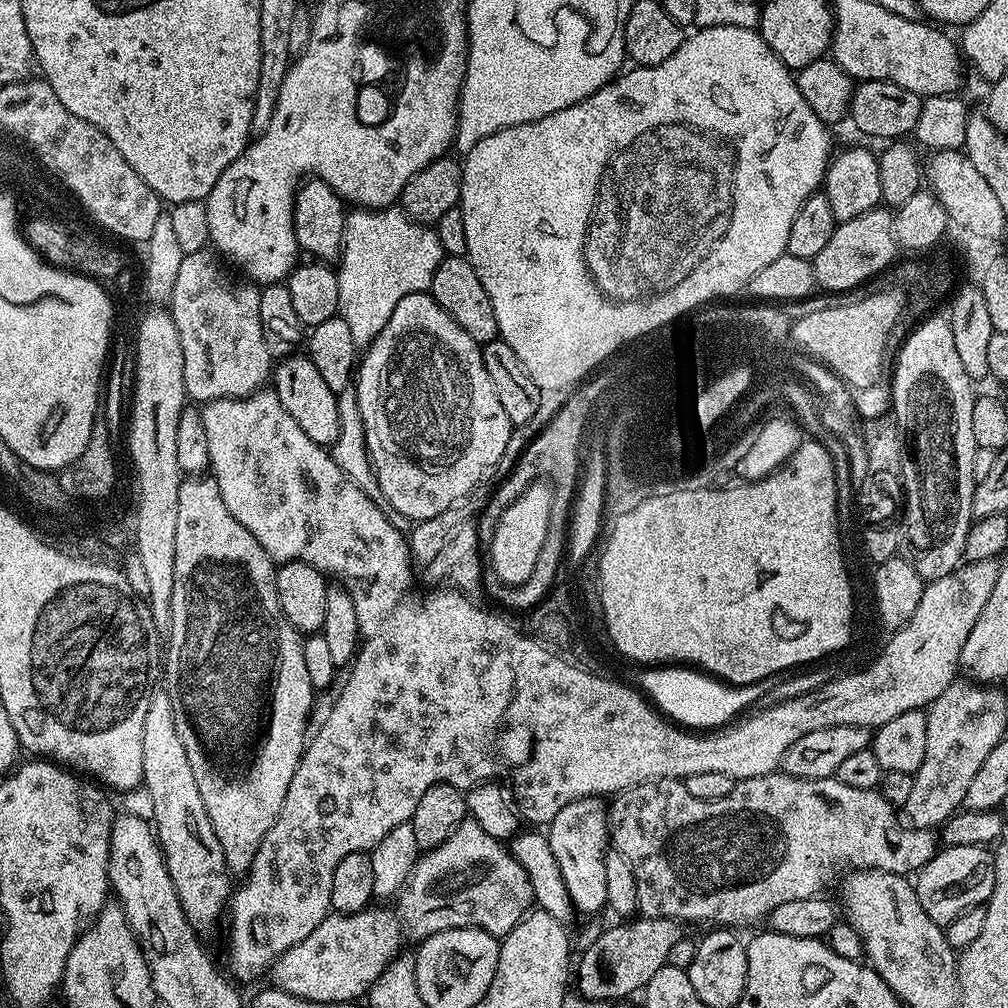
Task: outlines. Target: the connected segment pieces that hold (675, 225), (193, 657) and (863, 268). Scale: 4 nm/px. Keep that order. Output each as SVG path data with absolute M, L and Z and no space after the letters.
M712 25L709 28L697 27L694 32L696 33L693 36L692 33L685 35L684 40L678 46L678 50L674 50L674 54L670 54L670 58L666 58L666 62L649 68L629 67L609 80L608 83L603 84L597 92L590 94L590 98L586 98L566 110L558 110L541 120L510 126L506 130L498 130L498 134L490 134L490 138L482 138L482 142L478 142L474 146L474 150L470 150L463 157L464 173L462 174L458 206L462 210L462 222L466 222L467 258L474 266L474 274L478 274L482 286L486 286L486 294L490 294L490 302L494 305L494 318L498 318L499 339L505 340L510 346L510 350L514 350L514 354L518 354L518 362L522 362L522 366L526 366L526 374L530 374L530 378L534 378L534 382L540 387L541 392L549 392L550 390L564 392L575 389L585 377L595 373L604 364L602 362L607 356L610 356L609 358L615 357L625 346L640 340L648 333L663 328L664 325L687 317L693 310L699 309L709 302L719 301L721 299L719 296L732 296L735 292L743 293L748 287L750 278L754 278L754 274L758 274L758 270L762 270L762 266L770 266L770 262L774 262L774 258L787 253L790 226L794 226L794 218L798 214L802 202L806 202L806 198L810 198L823 185L828 161L834 152L832 136L828 133L831 131L829 125L823 124L818 118L818 114L814 114L814 110L810 110L806 98L802 98L802 92L798 90L796 85L793 69L786 67L778 58L778 54L774 54L774 50L770 50L770 46L766 46L766 42L755 28Z
M181 479L178 490L178 528L174 530L172 621L170 630L166 633L166 659L162 664L162 684L174 712L174 730L178 730L178 738L182 738L182 746L186 750L186 762L190 762L190 771L194 774L194 783L198 785L198 794L202 794L202 806L206 806L210 826L214 826L214 834L218 834L226 866L232 874L247 873L248 867L254 862L262 846L262 838L266 838L270 826L274 826L282 810L290 778L294 778L294 770L302 758L306 737L310 732L308 715L312 712L314 689L310 682L310 673L306 671L306 662L302 658L304 641L301 633L297 632L294 626L290 626L290 622L282 614L276 589L276 570L277 565L268 557L266 550L258 546L258 538L254 538L254 534L250 534L250 530L246 530L246 526L242 526L242 522L238 522L238 518L234 518L230 510L226 510L226 502L222 502L222 494L215 480Z
M881 206L871 208L858 218L837 223L834 234L830 234L830 242L826 242L826 247L810 262L816 284L824 287L821 289L825 293L845 292L867 285L871 276L878 275L884 267L887 269L898 253L896 235L892 233L892 217L893 213L887 207Z

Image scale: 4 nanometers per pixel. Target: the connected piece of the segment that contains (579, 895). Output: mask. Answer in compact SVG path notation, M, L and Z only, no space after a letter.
M583 796L580 800L562 806L562 810L554 814L552 823L546 828L548 845L558 862L562 882L566 882L566 890L577 913L599 913L608 902L604 853L610 848L610 829L608 808L604 802L599 796Z

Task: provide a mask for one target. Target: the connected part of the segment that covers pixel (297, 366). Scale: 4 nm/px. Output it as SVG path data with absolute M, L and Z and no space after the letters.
M306 354L285 356L275 365L270 376L271 387L278 394L278 402L286 406L286 414L298 422L310 442L330 446L338 438L338 394L326 386L314 362Z

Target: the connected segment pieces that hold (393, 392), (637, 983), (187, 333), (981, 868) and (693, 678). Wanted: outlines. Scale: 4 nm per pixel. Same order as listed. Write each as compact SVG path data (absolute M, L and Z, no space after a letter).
M428 292L406 294L406 298L402 298L402 302L398 302L398 306L394 306L394 314L390 314L390 322L386 322L386 326L382 326L382 334L378 334L378 338L374 338L374 342L363 353L362 359L359 361L358 371L354 376L354 399L358 402L358 410L362 410L362 426L364 427L364 434L366 436L368 457L372 463L374 474L378 478L378 486L382 486L382 494L386 498L386 502L390 502L390 506L394 510L398 510L398 514L406 514L406 518L413 522L429 520L430 518L434 518L434 514L442 514L442 510L446 510L446 506L458 502L458 498L467 496L469 492L473 491L478 485L476 483L487 472L491 473L495 469L498 458L502 458L502 450L506 450L506 442L510 442L510 434L514 427L510 422L510 418L506 418L506 410L502 410L502 402L498 402L498 394L494 394L494 382L490 382L490 374L486 374L486 362L484 361L481 345L476 344L474 338L470 338L470 334L466 334L466 330L462 330L462 326L458 326L458 322L454 322L454 318L450 318L450 314L446 314L446 310L442 310L442 306L438 306L436 299Z
M644 916L621 922L613 929L599 933L600 937L593 939L582 955L578 964L578 988L588 1000L620 1000L623 996L632 996L643 990L650 978L662 970L670 958L670 950L677 942L685 939L686 928L681 921L671 920L665 916Z
M209 249L184 255L170 297L172 321L178 330L178 342L182 342L184 385L193 401L200 400L196 402L249 396L265 387L274 368L274 357L266 350L266 338L262 338L262 318L258 314L260 288L247 279L238 280L226 274L221 265L219 257Z
M978 844L941 847L936 856L930 858L930 862L926 862L926 866L922 866L919 872L915 873L914 887L918 894L918 902L922 902L922 910L930 914L935 924L949 926L948 924L954 923L963 912L987 905L994 890L992 852Z
M696 660L696 665L682 662L682 666L672 666L672 670L666 672L634 672L634 680L650 697L651 703L673 721L692 730L712 730L717 726L727 725L731 716L739 717L747 704L762 699L767 692L774 691L783 680L796 676L798 670L804 667L802 661L796 660L796 667L784 664L784 668L772 668L772 672L756 676L756 680L728 682L720 679L720 686L716 686L716 668L711 668L708 672L708 664L700 664L700 660Z

